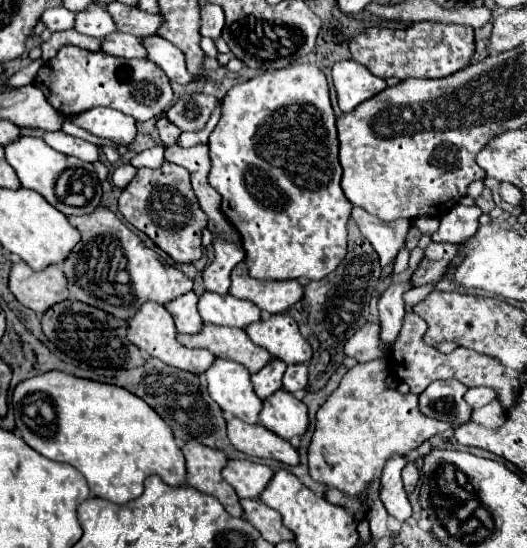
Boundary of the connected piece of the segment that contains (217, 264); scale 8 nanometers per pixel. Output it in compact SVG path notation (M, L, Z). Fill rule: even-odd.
M213 235L214 260L205 266L203 270L203 282L205 288L217 294L227 294L229 290L229 274L245 258L245 252L241 246L233 242L223 242L221 238Z

